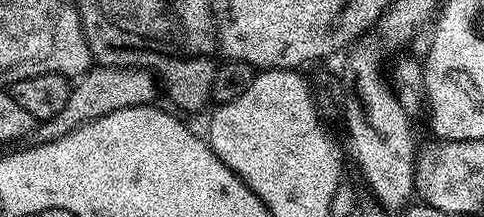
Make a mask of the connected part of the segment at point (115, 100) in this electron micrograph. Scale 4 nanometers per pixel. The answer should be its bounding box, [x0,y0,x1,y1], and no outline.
[30,66,158,144]

